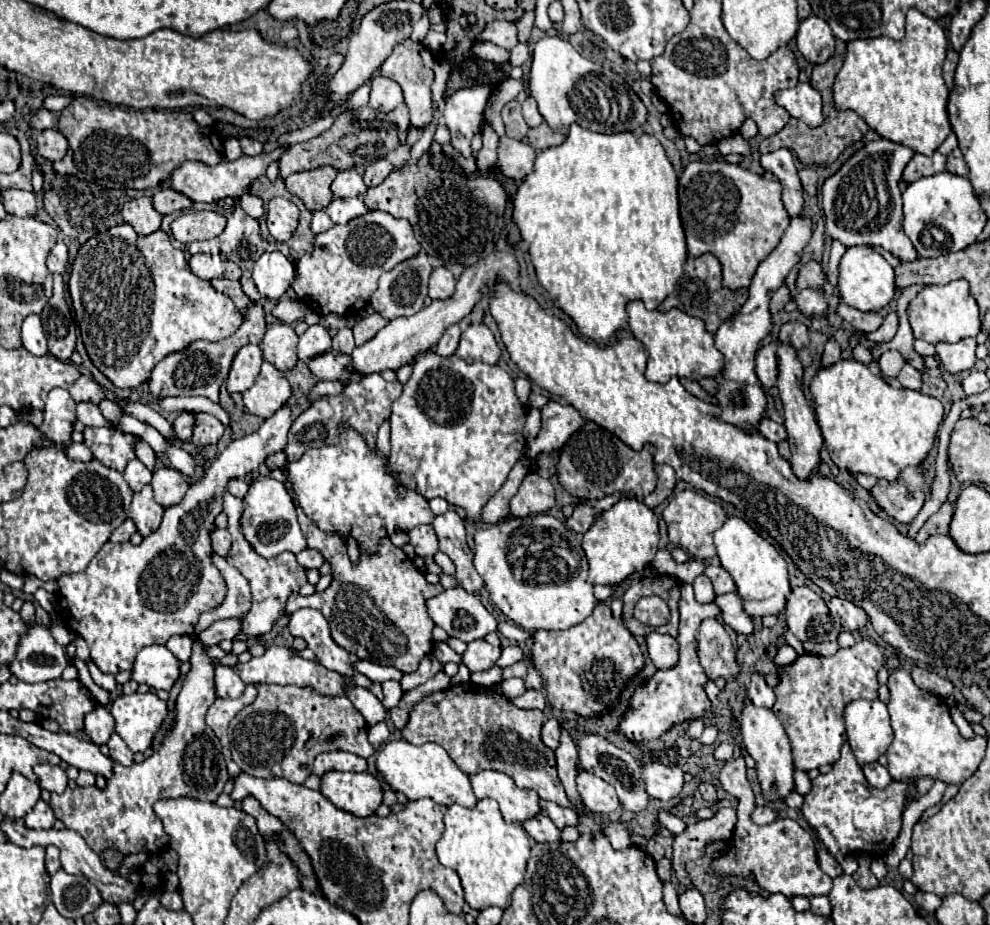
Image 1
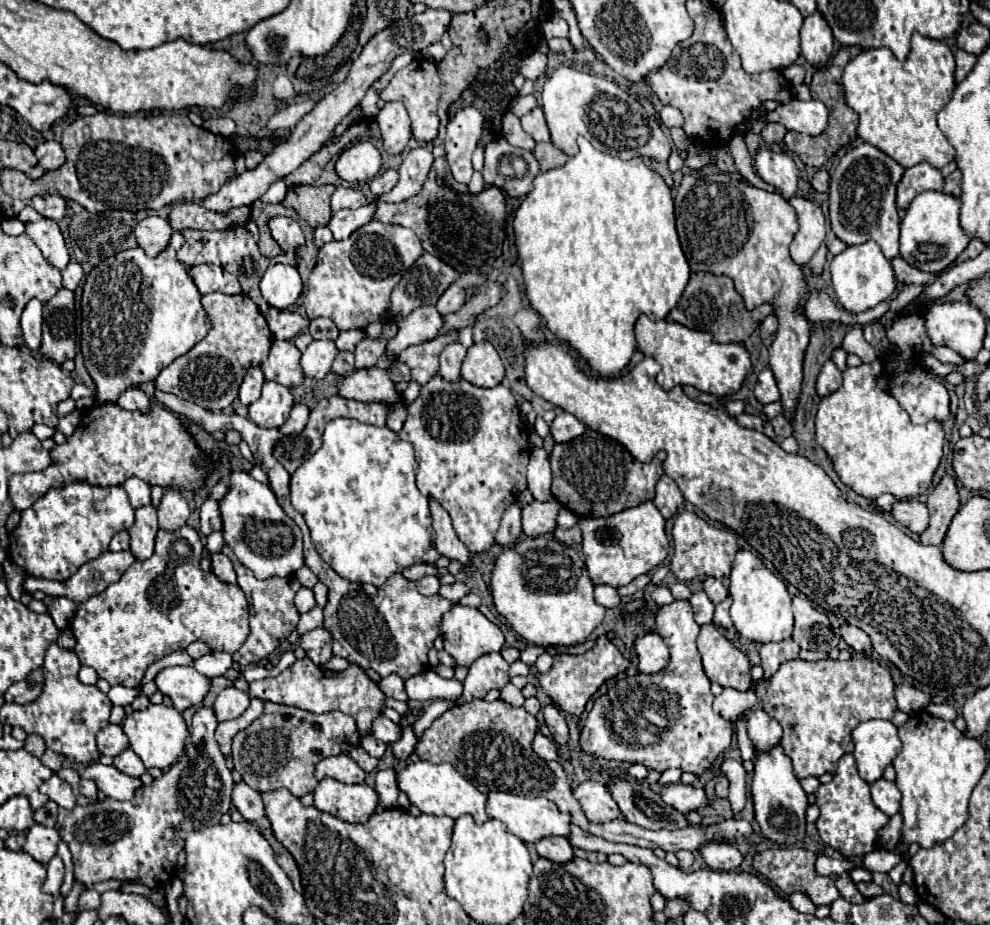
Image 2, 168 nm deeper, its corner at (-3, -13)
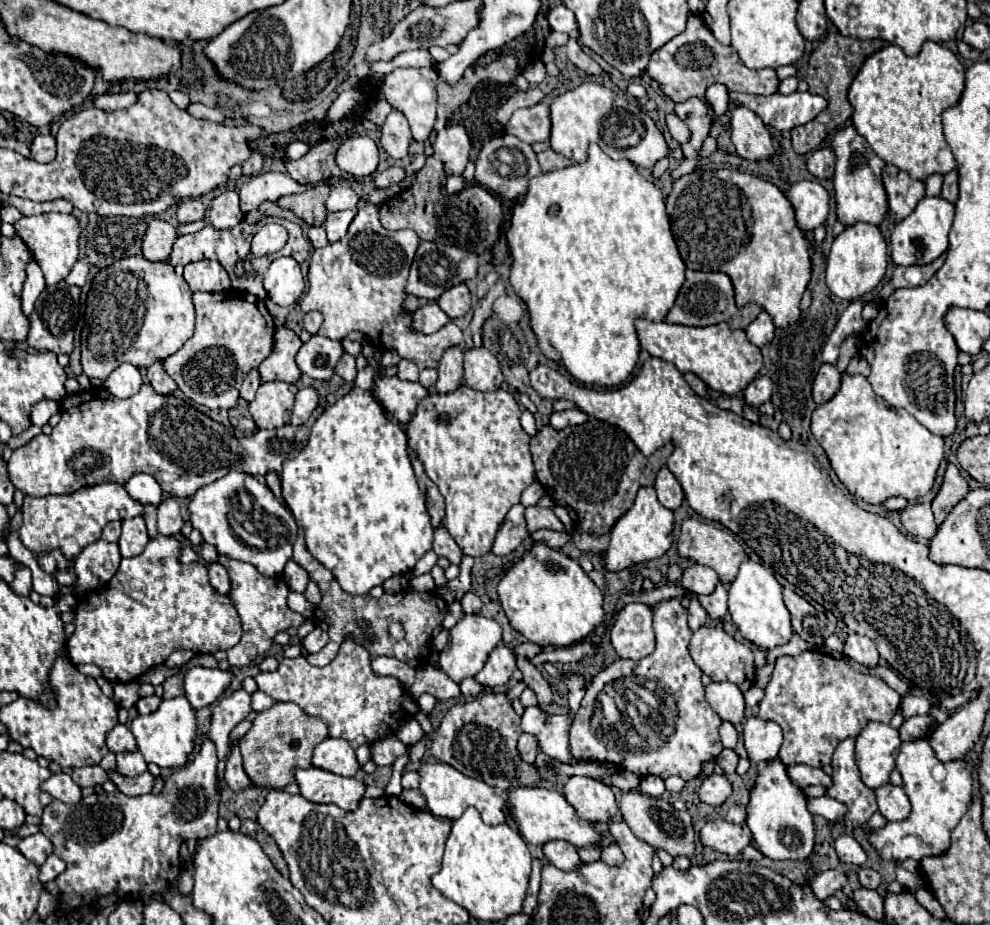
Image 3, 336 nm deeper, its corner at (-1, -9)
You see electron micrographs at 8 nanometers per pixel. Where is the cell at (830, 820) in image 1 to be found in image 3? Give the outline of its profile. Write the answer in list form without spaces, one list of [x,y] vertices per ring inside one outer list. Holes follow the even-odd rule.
[[[845,739],[839,743],[831,767],[833,767],[833,785],[825,789],[825,795],[841,801],[847,811],[839,821],[847,833],[863,827],[873,813],[877,813],[877,801],[869,787],[859,777],[859,769],[853,757],[855,739]]]

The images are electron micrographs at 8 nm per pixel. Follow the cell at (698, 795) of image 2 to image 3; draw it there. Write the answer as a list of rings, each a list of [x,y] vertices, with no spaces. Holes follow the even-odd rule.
[[[711,775],[701,781],[697,789],[697,797],[701,803],[707,805],[721,805],[731,795],[731,785],[725,775]]]

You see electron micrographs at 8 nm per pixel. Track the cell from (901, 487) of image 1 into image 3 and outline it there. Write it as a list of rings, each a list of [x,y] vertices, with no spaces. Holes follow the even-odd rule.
[[[915,503],[915,505],[907,505],[901,513],[901,523],[903,527],[919,537],[919,539],[931,539],[937,531],[937,525],[933,521],[933,513],[931,507],[927,503]]]

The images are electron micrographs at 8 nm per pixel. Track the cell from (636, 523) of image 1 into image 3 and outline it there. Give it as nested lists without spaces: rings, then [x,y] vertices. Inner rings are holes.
[[[641,487],[633,507],[623,517],[619,517],[615,521],[615,525],[611,527],[611,531],[609,531],[609,545],[599,555],[601,565],[603,565],[605,571],[617,573],[617,571],[629,569],[633,565],[659,559],[661,555],[665,555],[665,551],[673,543],[671,533],[673,533],[673,513],[669,509],[665,509],[657,501],[653,487]]]

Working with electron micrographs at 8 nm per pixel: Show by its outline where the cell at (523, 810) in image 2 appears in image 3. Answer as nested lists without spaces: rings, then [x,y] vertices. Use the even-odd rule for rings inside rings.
[[[541,787],[511,789],[505,799],[505,813],[511,821],[517,823],[523,839],[531,845],[543,845],[553,839],[569,841],[575,847],[597,845],[597,831],[593,831],[593,825],[589,821],[579,819],[573,807],[567,803],[567,799],[557,791],[549,791]]]

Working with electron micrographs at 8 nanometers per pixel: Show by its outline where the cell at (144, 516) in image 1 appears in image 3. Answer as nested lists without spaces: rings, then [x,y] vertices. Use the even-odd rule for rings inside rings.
[[[133,517],[123,521],[123,533],[119,537],[119,551],[123,557],[141,555],[147,543],[149,543],[149,535],[143,517]]]

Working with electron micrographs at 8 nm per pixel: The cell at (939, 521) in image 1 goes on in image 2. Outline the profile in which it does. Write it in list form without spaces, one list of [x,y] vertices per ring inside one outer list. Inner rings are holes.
[[[945,475],[939,485],[933,489],[933,493],[927,497],[927,509],[931,515],[929,527],[921,533],[921,545],[941,545],[945,539],[945,533],[949,529],[949,523],[953,515],[959,509],[959,493],[955,479],[951,475]]]

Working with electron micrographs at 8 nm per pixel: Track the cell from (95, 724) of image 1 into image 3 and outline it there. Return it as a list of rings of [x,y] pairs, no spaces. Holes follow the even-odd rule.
[[[115,725],[109,735],[107,735],[107,749],[111,753],[121,753],[121,751],[135,751],[137,743],[133,739],[133,733],[125,725]]]

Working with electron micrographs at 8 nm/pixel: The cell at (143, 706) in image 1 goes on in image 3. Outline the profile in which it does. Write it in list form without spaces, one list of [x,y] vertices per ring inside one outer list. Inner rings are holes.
[[[183,695],[173,697],[173,699],[163,699],[157,711],[149,715],[137,715],[131,721],[129,729],[135,735],[137,749],[147,763],[177,769],[187,763],[187,757],[195,745],[195,729],[197,729],[195,711],[189,707],[189,701]]]

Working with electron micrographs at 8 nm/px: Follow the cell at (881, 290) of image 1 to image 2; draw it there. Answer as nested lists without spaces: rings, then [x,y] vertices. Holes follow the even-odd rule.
[[[875,241],[847,247],[843,253],[833,257],[829,269],[831,269],[831,281],[833,281],[835,297],[851,313],[863,313],[863,311],[875,307],[877,303],[889,299],[893,289],[895,289],[895,277],[893,277],[891,261],[881,253],[881,249]]]

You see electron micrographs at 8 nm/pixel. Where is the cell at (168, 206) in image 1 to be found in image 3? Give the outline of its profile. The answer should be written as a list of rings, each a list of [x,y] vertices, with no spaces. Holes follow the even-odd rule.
[[[185,199],[177,207],[177,221],[179,223],[193,223],[205,219],[205,205],[201,199]]]

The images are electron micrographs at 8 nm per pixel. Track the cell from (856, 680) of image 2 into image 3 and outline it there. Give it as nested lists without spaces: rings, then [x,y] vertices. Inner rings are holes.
[[[805,651],[797,657],[779,657],[773,669],[773,677],[765,687],[765,697],[759,703],[759,717],[777,721],[783,729],[785,741],[779,751],[779,759],[787,765],[805,763],[809,767],[823,767],[831,763],[835,747],[847,737],[857,737],[867,721],[889,723],[901,705],[901,695],[895,693],[881,677],[859,673],[847,661],[837,661],[823,651]]]

